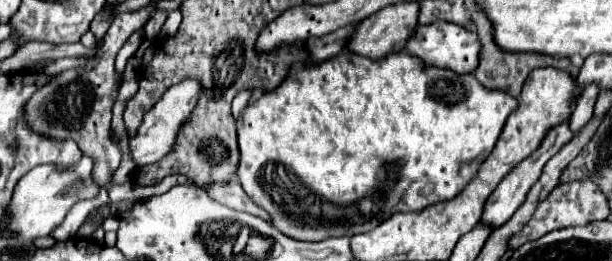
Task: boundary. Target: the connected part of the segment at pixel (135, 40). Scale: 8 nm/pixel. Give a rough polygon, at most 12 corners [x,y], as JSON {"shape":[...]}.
{"shape":[[143,29],[134,32],[117,54],[115,70],[119,84],[127,58],[139,48],[144,38]]}

